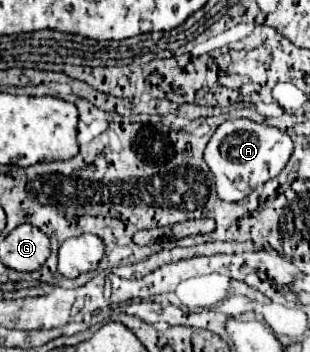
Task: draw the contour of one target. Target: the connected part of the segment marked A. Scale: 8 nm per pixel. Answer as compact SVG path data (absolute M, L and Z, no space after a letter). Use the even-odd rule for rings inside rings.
M237 118L223 122L215 130L205 148L205 162L215 176L219 198L225 202L239 202L247 198L251 190L275 178L289 162L291 152L293 152L293 142L287 132L251 122L247 118Z

